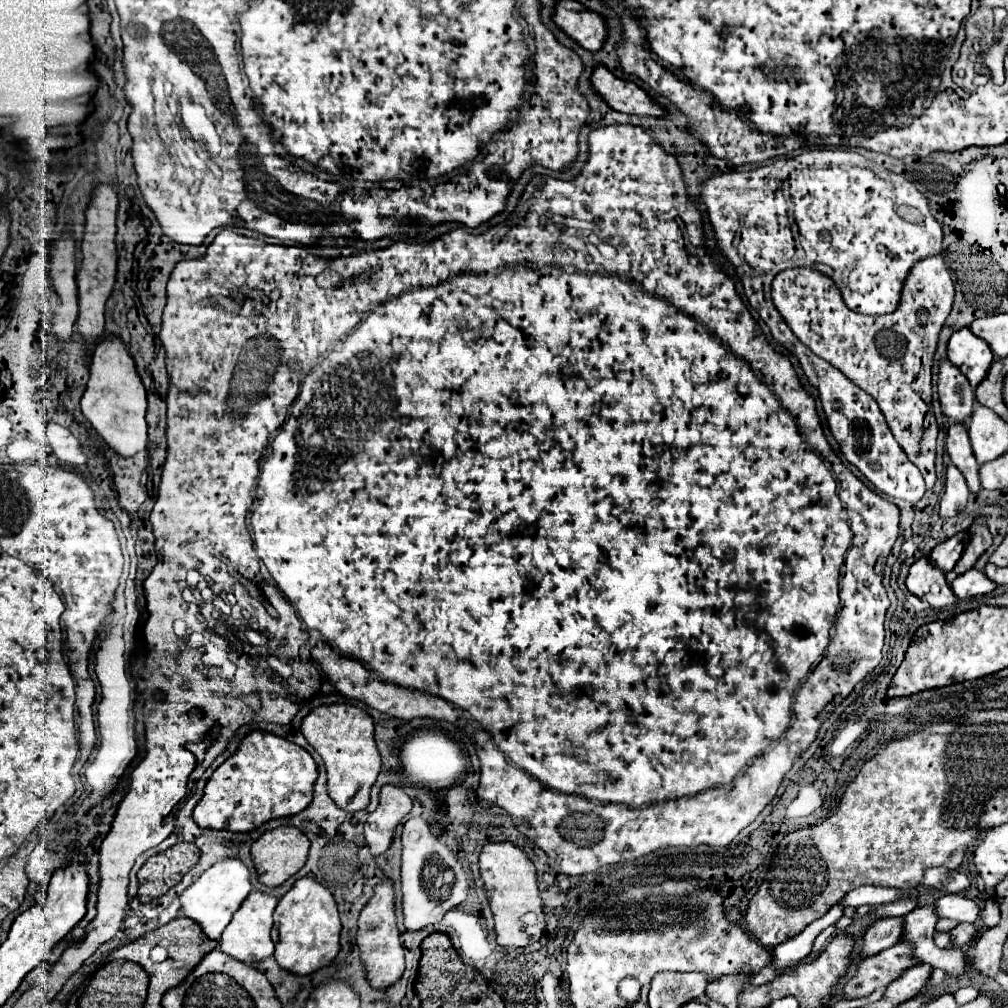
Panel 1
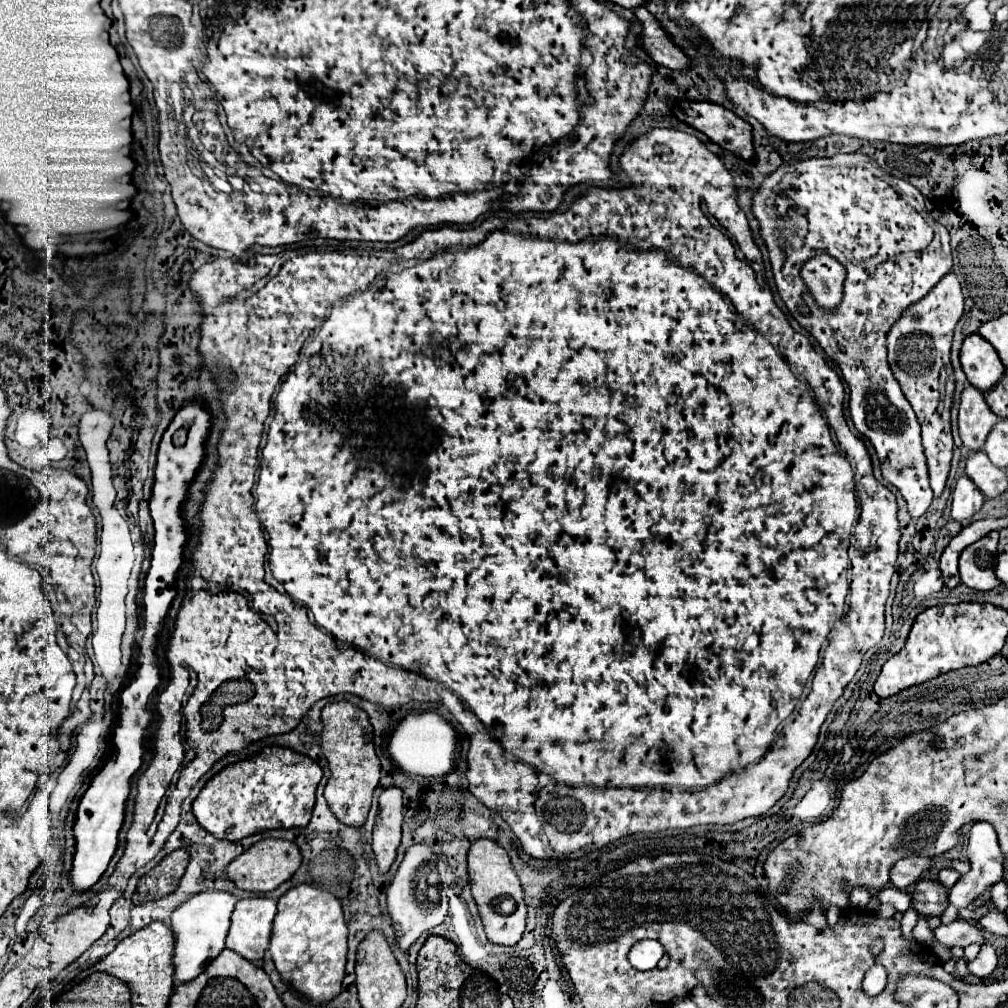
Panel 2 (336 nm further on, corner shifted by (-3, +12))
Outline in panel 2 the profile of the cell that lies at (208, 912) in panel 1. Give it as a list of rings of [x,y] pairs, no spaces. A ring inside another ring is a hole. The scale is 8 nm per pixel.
[[[204,890],[190,900],[186,900],[182,906],[178,906],[170,916],[170,928],[174,934],[174,954],[172,954],[172,966],[174,966],[174,982],[184,984],[194,980],[208,962],[212,962],[222,950],[224,950],[224,938],[230,928],[230,914],[234,910],[236,896],[228,892],[218,890]]]

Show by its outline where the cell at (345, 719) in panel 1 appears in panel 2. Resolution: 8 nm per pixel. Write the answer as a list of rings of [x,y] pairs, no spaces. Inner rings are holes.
[[[342,700],[324,706],[322,724],[322,754],[326,756],[330,768],[330,778],[324,790],[326,802],[340,822],[358,828],[366,822],[372,792],[380,780],[380,760],[374,752],[370,720],[364,710]]]

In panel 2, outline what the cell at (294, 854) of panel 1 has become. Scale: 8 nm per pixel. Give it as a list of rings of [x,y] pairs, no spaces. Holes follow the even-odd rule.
[[[266,838],[258,844],[254,844],[250,850],[242,852],[238,858],[234,858],[228,864],[226,878],[232,880],[240,890],[248,890],[248,892],[270,892],[274,888],[278,888],[282,882],[286,882],[300,866],[302,858],[300,858],[300,850],[286,840],[274,840],[274,838]]]

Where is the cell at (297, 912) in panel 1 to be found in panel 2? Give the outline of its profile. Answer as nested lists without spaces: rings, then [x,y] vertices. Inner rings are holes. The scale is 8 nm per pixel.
[[[310,884],[290,888],[278,900],[278,914],[274,916],[270,936],[270,956],[282,982],[304,994],[312,1004],[330,1002],[340,994],[344,980],[346,936],[348,928],[336,896]]]

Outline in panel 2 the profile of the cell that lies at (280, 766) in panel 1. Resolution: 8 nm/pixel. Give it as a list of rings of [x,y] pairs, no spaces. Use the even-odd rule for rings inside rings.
[[[272,746],[260,754],[226,766],[206,782],[192,804],[198,824],[214,838],[240,842],[256,832],[274,828],[304,828],[310,822],[322,768],[308,756]]]

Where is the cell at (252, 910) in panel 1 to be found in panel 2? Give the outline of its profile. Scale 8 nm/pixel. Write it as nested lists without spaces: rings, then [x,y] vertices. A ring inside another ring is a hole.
[[[246,898],[236,902],[226,948],[250,962],[260,960],[270,946],[274,916],[276,900],[272,898]]]

